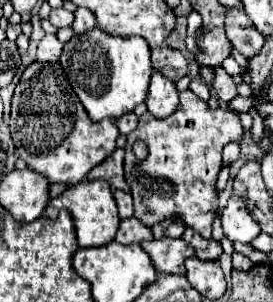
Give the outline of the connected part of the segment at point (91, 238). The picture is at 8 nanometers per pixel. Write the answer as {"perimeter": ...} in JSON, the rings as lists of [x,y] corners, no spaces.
{"perimeter":[[[83,179],[81,183],[67,187],[59,197],[51,199],[45,215],[47,217],[57,217],[59,209],[67,209],[73,215],[75,223],[75,233],[79,231],[79,247],[95,247],[95,245],[107,245],[113,241],[117,227],[119,227],[119,215],[117,215],[117,205],[113,199],[113,191],[107,185],[107,181],[89,181]]]}

